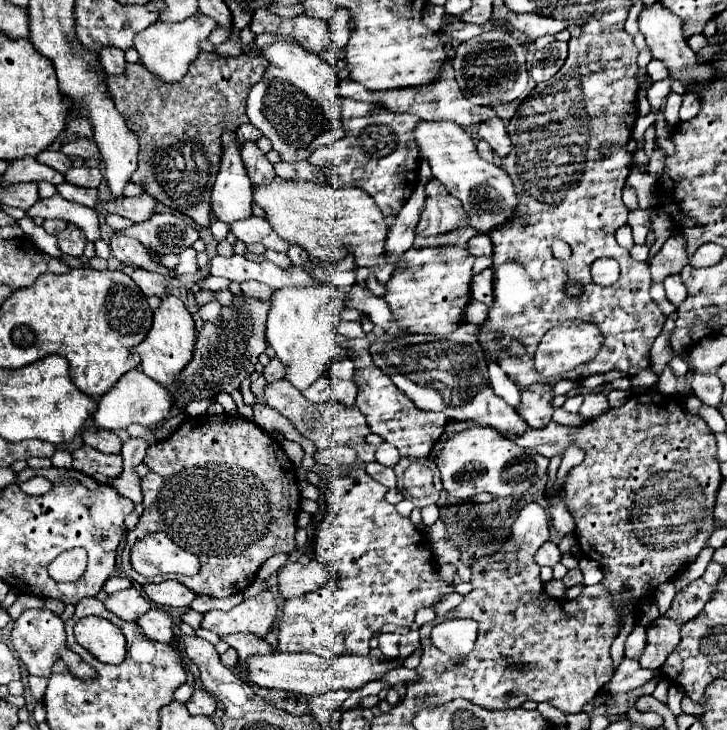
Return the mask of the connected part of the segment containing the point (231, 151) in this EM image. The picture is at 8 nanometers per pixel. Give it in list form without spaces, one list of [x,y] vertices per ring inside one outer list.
[[[225,130],[221,144],[221,168],[211,190],[211,208],[219,220],[233,224],[235,220],[245,220],[251,216],[251,180],[245,172],[235,132]]]

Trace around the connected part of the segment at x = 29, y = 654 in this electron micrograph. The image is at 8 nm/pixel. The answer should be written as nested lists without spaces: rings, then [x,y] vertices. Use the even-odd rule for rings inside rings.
[[[43,608],[43,610],[25,610],[17,620],[15,626],[11,630],[11,644],[15,648],[15,652],[19,654],[19,658],[23,660],[27,672],[31,676],[49,676],[49,668],[53,666],[53,662],[57,658],[61,658],[73,676],[77,676],[83,682],[93,682],[97,680],[97,672],[93,666],[89,666],[79,655],[71,650],[67,650],[65,646],[65,630],[63,630],[63,622],[59,616],[55,616],[51,610]]]

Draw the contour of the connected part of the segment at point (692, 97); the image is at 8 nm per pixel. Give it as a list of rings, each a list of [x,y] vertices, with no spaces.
[[[683,94],[683,106],[681,106],[681,112],[679,112],[681,120],[685,122],[685,120],[695,118],[699,108],[701,108],[701,102],[699,102],[697,94]]]

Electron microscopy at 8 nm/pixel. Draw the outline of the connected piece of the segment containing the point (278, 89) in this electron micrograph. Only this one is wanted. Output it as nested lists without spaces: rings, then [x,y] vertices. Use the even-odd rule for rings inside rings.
[[[277,40],[261,48],[261,56],[269,62],[259,84],[247,98],[247,116],[279,152],[281,160],[307,160],[313,150],[327,146],[343,136],[341,126],[341,96],[335,90],[339,76],[329,62],[307,52],[297,42]]]

